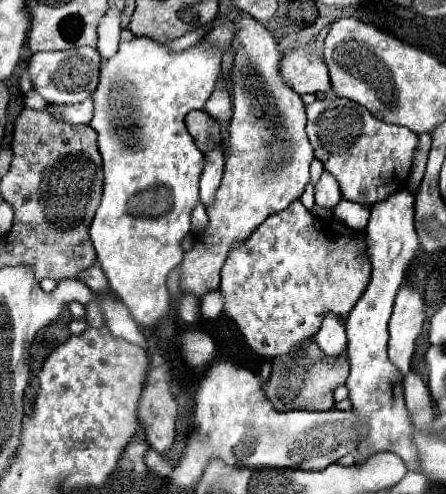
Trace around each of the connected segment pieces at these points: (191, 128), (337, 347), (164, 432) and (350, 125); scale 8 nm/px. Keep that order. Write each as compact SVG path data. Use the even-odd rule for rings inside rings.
M193 110L185 116L187 132L193 136L197 148L207 154L219 146L221 126L215 118L211 118L205 110Z
M327 312L323 316L319 332L315 334L315 342L321 346L321 350L327 356L339 356L347 348L347 336L345 336L343 318L333 314L333 312Z
M151 368L147 374L147 382L143 386L143 396L139 402L139 420L145 428L147 442L151 444L153 450L157 452L167 452L175 440L175 420L177 420L177 402L173 394L169 392L169 386L165 382L165 372L163 368Z
M317 98L313 104L307 104L305 110L305 132L313 146L315 158L321 160L325 172L331 172L337 178L343 198L371 206L405 186L413 162L413 150L417 148L417 134L403 126L385 124L373 118L367 108L347 98Z

